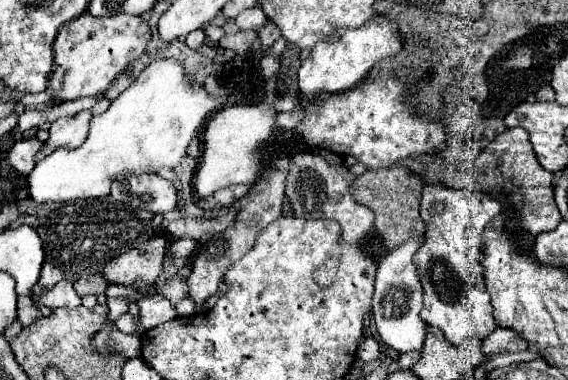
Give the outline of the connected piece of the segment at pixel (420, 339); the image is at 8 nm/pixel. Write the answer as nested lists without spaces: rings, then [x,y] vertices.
[[[424,235],[412,237],[394,251],[390,251],[378,265],[374,297],[372,297],[372,315],[376,321],[378,335],[398,353],[418,351],[426,339],[426,323],[420,319],[422,309],[422,285],[418,279],[418,265],[414,263],[416,251],[422,247]]]

